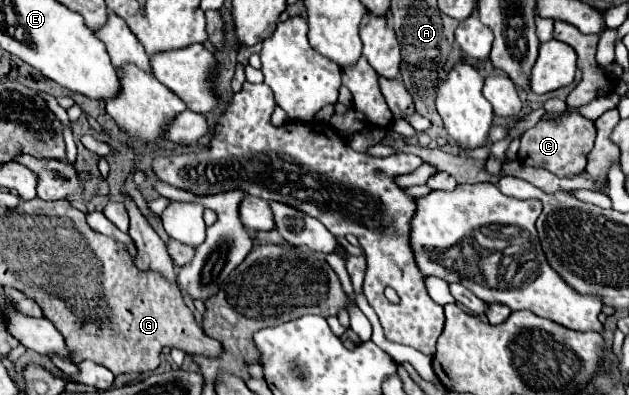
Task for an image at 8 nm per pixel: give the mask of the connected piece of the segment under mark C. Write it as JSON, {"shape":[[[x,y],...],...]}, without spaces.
{"shape":[[[567,111],[557,119],[539,121],[535,127],[527,129],[521,137],[519,161],[531,167],[543,167],[557,177],[569,177],[573,173],[581,173],[587,163],[587,155],[595,143],[595,123],[581,117],[579,113]]]}

